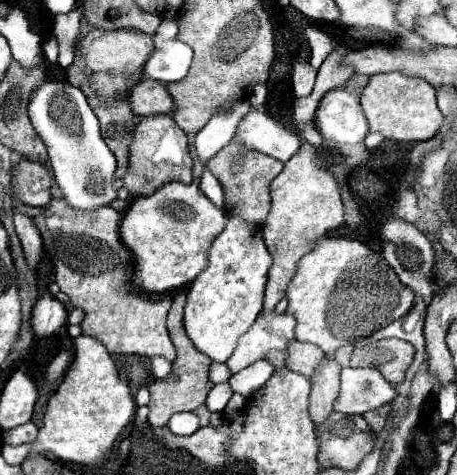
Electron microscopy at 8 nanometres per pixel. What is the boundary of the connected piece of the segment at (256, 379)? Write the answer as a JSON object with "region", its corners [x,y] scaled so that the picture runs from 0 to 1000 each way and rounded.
{"region":[[[571,758],[571,762],[549,766],[545,775],[510,787],[501,808],[510,813],[510,825],[523,825],[523,829],[532,829],[540,838],[558,821],[567,821],[589,800],[589,792],[597,783],[602,783],[602,771],[593,762],[584,762],[584,758]]]}

